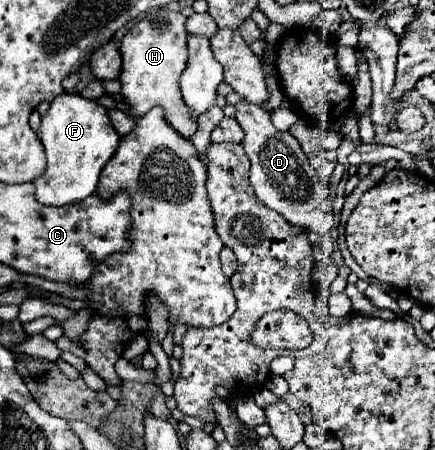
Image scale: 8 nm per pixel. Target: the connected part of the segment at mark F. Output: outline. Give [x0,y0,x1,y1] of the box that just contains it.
[36,92,122,206]

